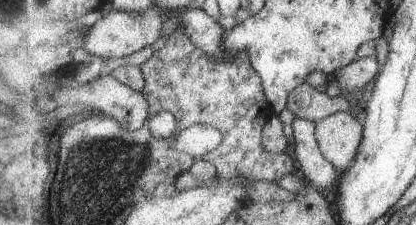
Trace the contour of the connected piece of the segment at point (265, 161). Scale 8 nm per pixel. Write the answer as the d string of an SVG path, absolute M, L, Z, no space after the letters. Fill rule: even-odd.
M177 27L165 46L140 66L146 80L142 93L150 104L150 118L168 111L175 116L178 131L208 124L222 132L225 139L218 151L202 158L214 164L219 179L246 177L252 181L277 182L290 173L298 174L292 157L284 152L268 152L262 147L262 128L275 110L266 97L260 74L254 69L248 51L231 53L229 62L216 63L190 41L184 27Z

